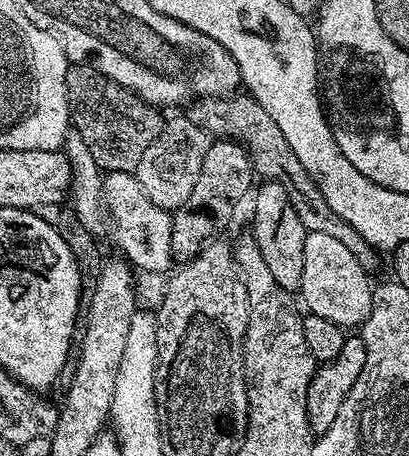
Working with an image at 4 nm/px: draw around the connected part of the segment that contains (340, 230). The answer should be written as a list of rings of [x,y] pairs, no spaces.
[[[234,93],[224,95],[221,99],[194,99],[184,108],[183,115],[195,125],[202,127],[210,137],[233,139],[236,143],[242,143],[253,163],[254,172],[262,180],[278,183],[283,185],[283,189],[287,189],[287,197],[295,213],[299,213],[299,221],[303,221],[306,232],[327,233],[343,241],[343,245],[351,249],[351,253],[362,267],[372,268],[372,263],[379,258],[378,252],[370,243],[363,241],[363,237],[359,237],[359,233],[355,233],[355,229],[351,229],[351,225],[347,225],[347,221],[343,221],[343,217],[339,217],[339,213],[335,213],[331,205],[327,205],[327,201],[323,201],[323,193],[319,193],[315,181],[311,181],[307,169],[303,169],[291,145],[287,145],[287,137],[283,137],[279,125],[275,125],[275,120],[264,111],[263,105],[259,105],[259,101],[255,101],[252,95]]]

